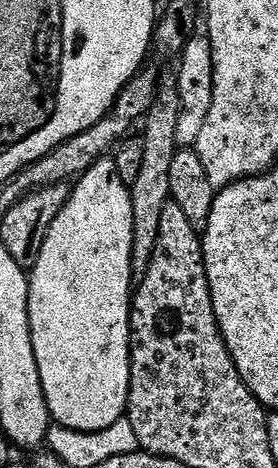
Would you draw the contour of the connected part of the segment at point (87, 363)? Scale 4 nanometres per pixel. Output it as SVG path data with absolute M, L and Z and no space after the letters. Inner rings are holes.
M114 159L98 160L93 167L74 181L71 197L61 210L61 214L57 214L53 226L49 226L49 234L45 234L41 254L37 258L35 267L29 272L29 326L33 338L33 350L41 374L41 386L45 390L52 421L62 424L65 428L73 428L82 432L96 432L113 426L113 422L124 419L127 412L127 399L131 389L131 306L133 303L131 255L133 254L133 240L133 202L128 181L121 178Z

